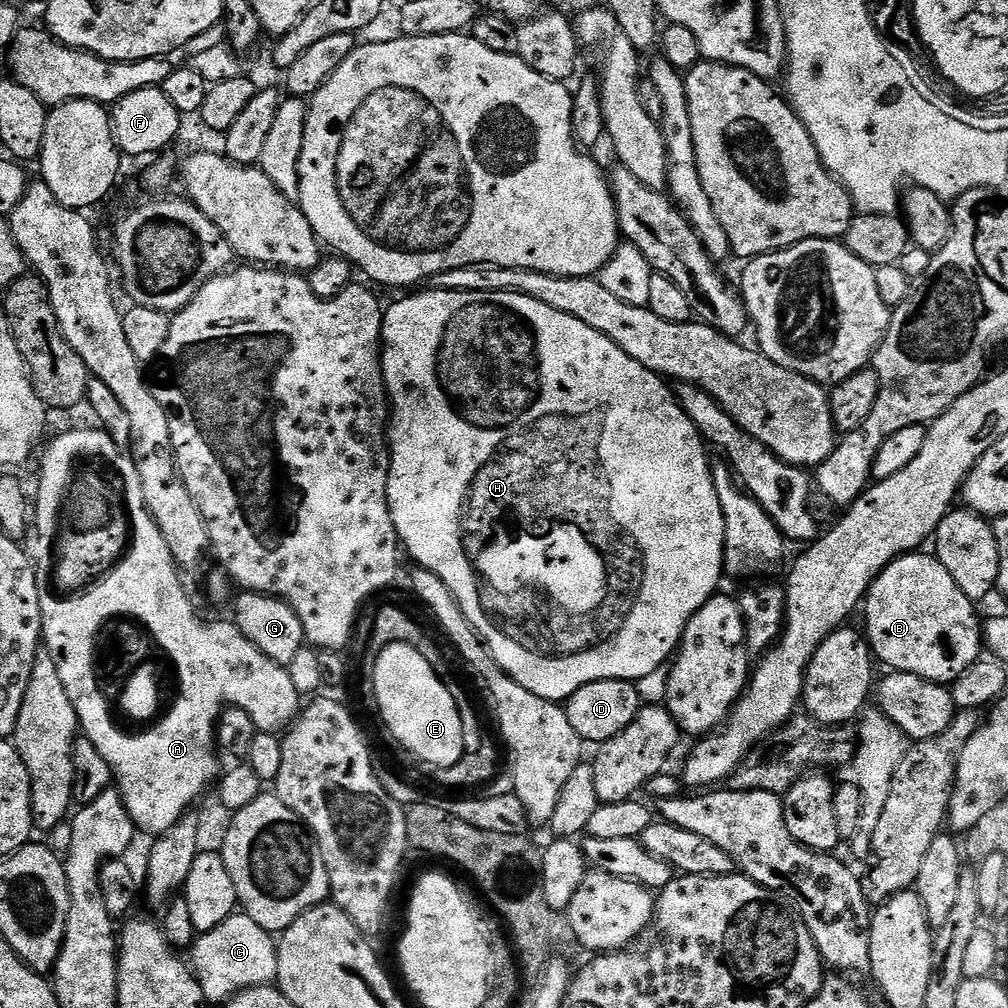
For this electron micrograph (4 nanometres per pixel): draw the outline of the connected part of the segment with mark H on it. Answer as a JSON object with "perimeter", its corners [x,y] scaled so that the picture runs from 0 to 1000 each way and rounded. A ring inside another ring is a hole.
{"perimeter":[[[424,288],[414,294],[405,294],[394,302],[384,303],[381,311],[381,327],[379,330],[379,348],[377,362],[381,364],[381,381],[385,384],[387,402],[387,424],[385,427],[385,443],[389,449],[387,470],[385,471],[385,501],[393,530],[402,549],[413,555],[418,563],[427,565],[442,577],[446,589],[454,597],[458,609],[467,617],[468,624],[480,636],[494,662],[506,673],[510,673],[522,685],[534,688],[534,692],[542,692],[553,696],[563,695],[574,683],[585,677],[594,675],[636,675],[645,665],[653,665],[653,661],[663,659],[665,652],[674,644],[681,621],[685,613],[698,598],[711,590],[714,571],[718,565],[718,516],[716,503],[713,502],[712,489],[709,485],[705,468],[704,448],[694,428],[685,419],[681,407],[671,397],[671,390],[661,380],[660,374],[651,372],[644,365],[637,364],[621,347],[617,347],[601,331],[593,331],[593,327],[585,327],[581,319],[573,319],[573,315],[565,315],[565,312],[558,312],[558,308],[550,308],[550,304],[542,304],[542,300],[534,300],[525,294],[513,290],[495,290],[494,292],[474,292],[473,290],[443,290],[442,288]]]}

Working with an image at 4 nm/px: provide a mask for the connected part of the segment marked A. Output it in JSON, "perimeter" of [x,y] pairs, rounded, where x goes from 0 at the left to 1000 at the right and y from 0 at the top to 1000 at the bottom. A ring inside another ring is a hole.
{"perimeter":[[[137,484],[137,506],[139,518],[135,518],[132,545],[126,551],[126,559],[116,571],[107,579],[83,585],[76,595],[65,595],[55,591],[48,584],[38,585],[38,597],[42,601],[42,617],[44,618],[43,642],[54,653],[54,661],[58,661],[58,670],[62,672],[62,681],[65,681],[65,688],[75,705],[75,716],[78,725],[86,734],[97,740],[97,748],[105,752],[113,771],[114,781],[118,782],[125,804],[140,826],[158,827],[172,821],[181,811],[188,809],[190,797],[215,777],[219,769],[219,751],[216,749],[214,737],[214,713],[222,705],[224,699],[231,702],[242,702],[253,707],[254,702],[294,702],[300,698],[296,685],[292,685],[292,677],[288,677],[285,662],[274,659],[252,641],[234,623],[233,618],[205,619],[197,611],[195,600],[185,589],[175,567],[175,559],[169,550],[169,542],[165,542],[165,534],[161,534],[161,526],[153,518],[149,506],[143,502],[143,484]],[[113,609],[121,609],[124,613],[138,613],[141,617],[149,617],[151,627],[155,628],[157,637],[165,644],[165,649],[173,653],[173,661],[179,672],[183,673],[183,691],[175,698],[175,706],[155,722],[155,726],[145,726],[144,730],[129,732],[119,730],[115,722],[111,722],[111,714],[107,714],[106,690],[95,690],[95,679],[91,679],[91,663],[88,646],[90,632],[101,616]]]}

